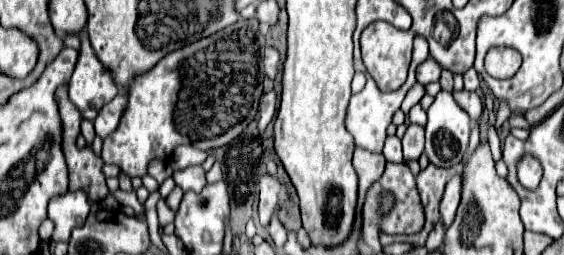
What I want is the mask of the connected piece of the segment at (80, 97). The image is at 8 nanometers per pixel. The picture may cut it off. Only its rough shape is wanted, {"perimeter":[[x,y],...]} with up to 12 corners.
{"perimeter":[[82,33],[70,101],[84,119],[118,95]]}

